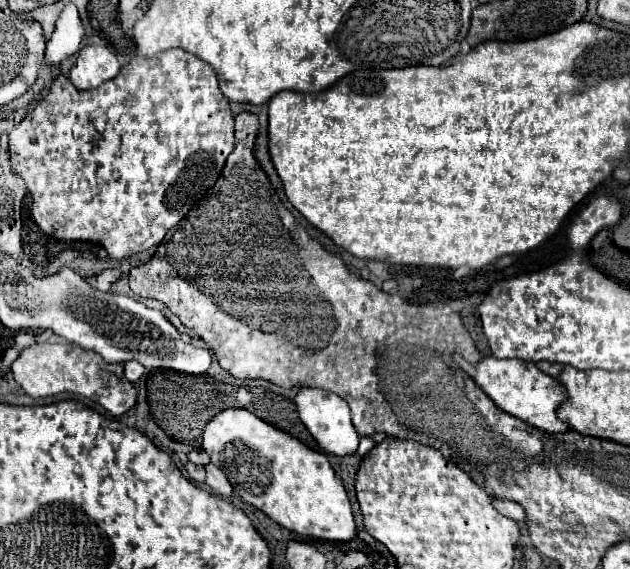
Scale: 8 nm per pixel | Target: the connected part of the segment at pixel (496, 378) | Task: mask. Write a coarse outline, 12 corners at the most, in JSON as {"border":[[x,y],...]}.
{"border":[[458,363],[502,411],[548,433],[566,391],[534,363]]}

